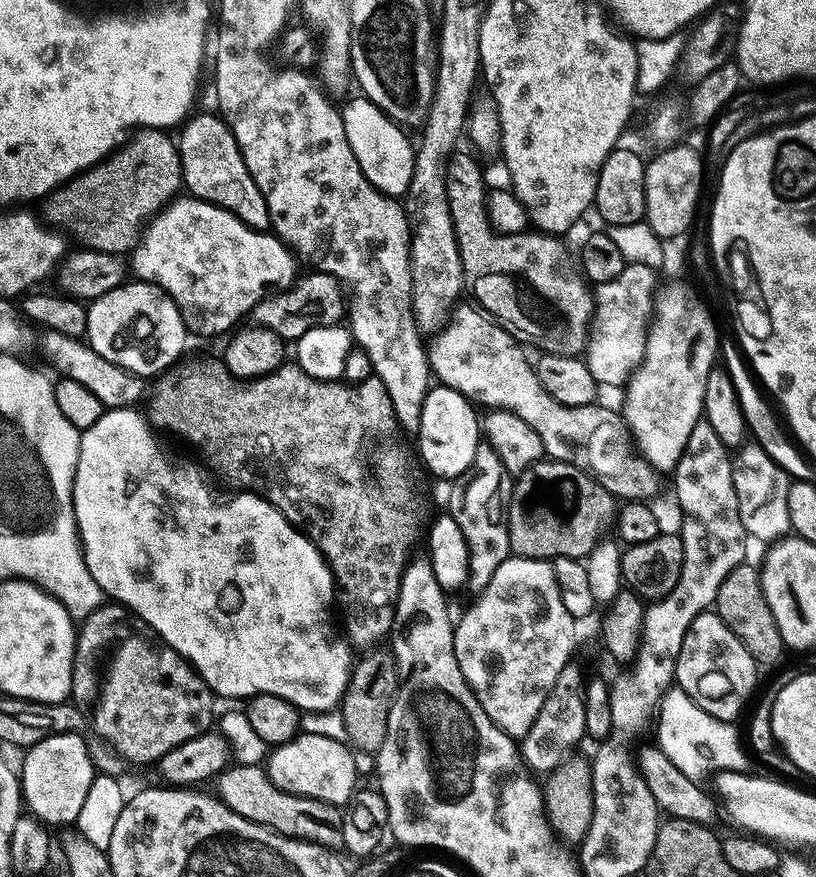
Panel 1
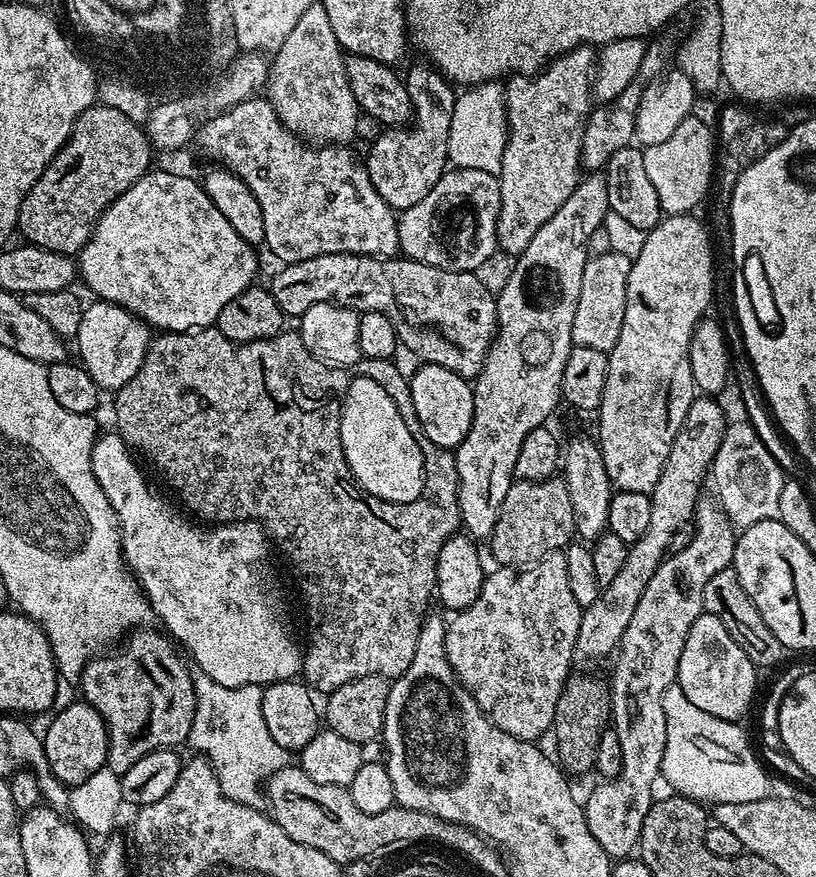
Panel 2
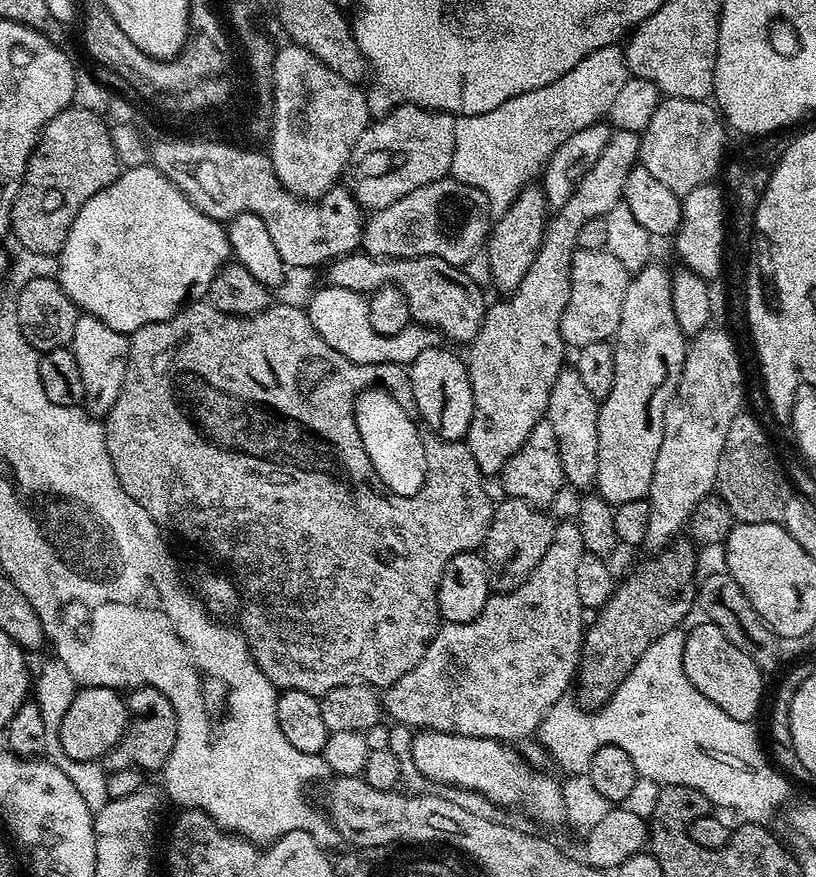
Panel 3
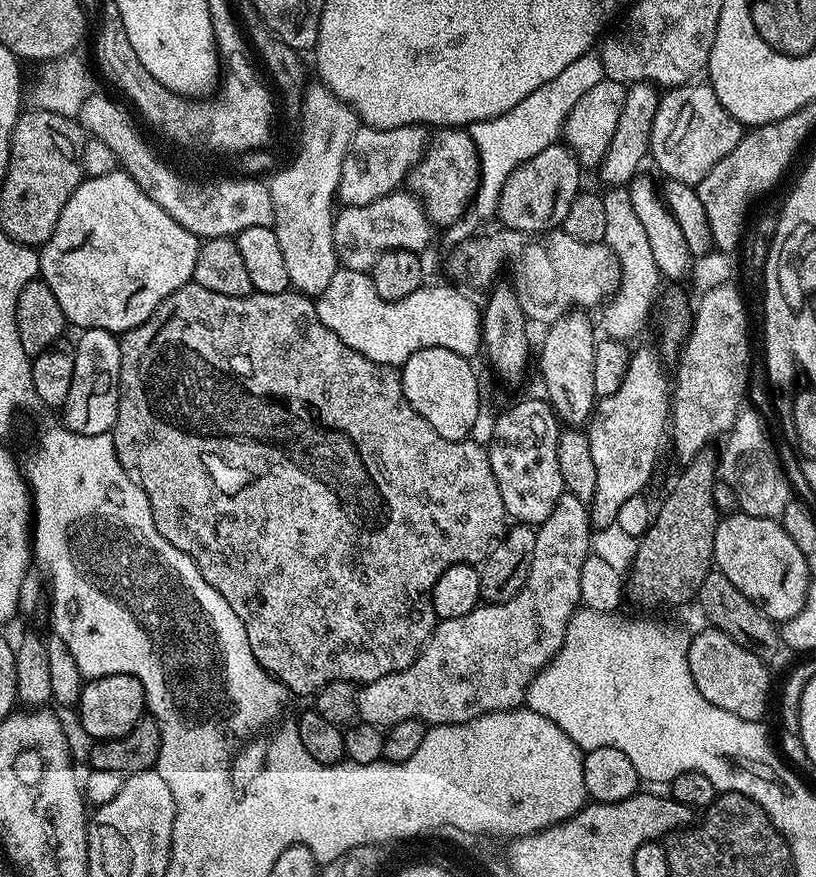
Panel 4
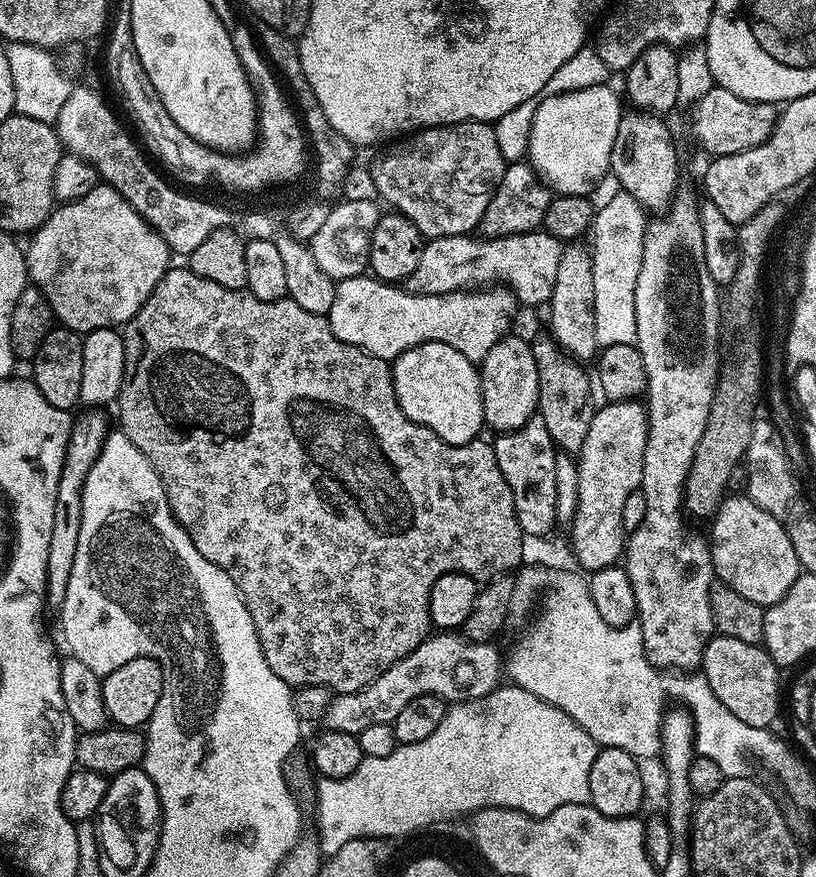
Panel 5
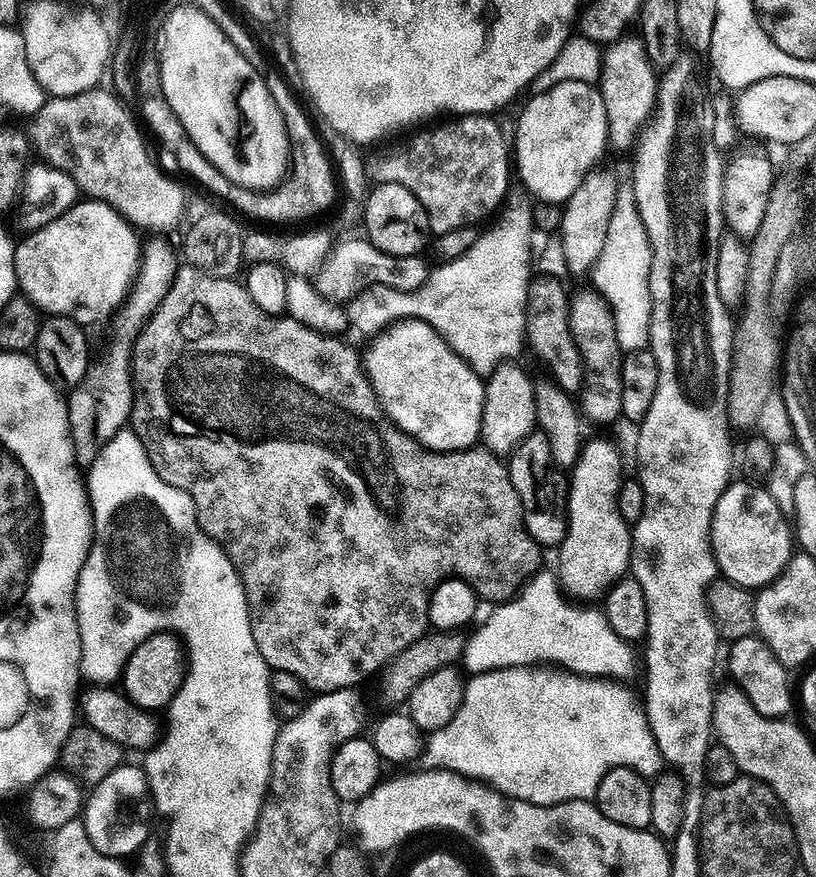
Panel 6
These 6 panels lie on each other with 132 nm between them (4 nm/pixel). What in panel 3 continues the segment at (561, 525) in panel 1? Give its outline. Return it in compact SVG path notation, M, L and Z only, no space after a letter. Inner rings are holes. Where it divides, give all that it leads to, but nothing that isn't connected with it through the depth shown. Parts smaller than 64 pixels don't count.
M504 498L495 505L492 521L484 535L483 558L488 567L488 586L493 593L513 592L542 562L546 546L552 541L554 520L547 516L547 511L525 500Z

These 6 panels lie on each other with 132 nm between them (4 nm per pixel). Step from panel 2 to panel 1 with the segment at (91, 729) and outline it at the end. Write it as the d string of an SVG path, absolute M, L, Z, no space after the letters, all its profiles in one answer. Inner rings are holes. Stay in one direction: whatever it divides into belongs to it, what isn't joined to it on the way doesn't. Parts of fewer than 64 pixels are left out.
M63 732L42 742L33 744L23 753L24 765L19 765L18 775L22 789L22 800L27 811L44 821L45 825L75 825L78 814L90 794L94 769L92 756L88 752L89 741L76 732Z

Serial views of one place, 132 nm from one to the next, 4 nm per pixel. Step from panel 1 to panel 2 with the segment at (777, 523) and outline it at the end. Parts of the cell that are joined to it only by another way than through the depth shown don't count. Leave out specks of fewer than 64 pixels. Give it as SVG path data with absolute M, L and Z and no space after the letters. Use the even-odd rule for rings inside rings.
M741 418L737 424L729 423L725 427L722 442L712 459L710 482L716 486L714 494L721 508L737 529L754 526L754 522L780 519L778 497L782 494L785 479L785 471L763 445L762 438L747 419Z

